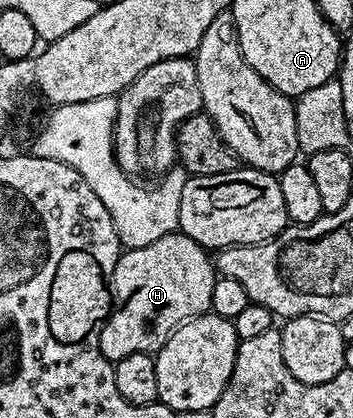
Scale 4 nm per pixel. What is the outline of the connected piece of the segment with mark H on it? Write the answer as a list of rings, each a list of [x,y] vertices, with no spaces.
[[[180,233],[159,237],[151,245],[128,248],[113,270],[113,310],[97,331],[103,357],[116,361],[130,353],[160,351],[180,323],[210,310],[211,289],[218,278],[210,252]]]

